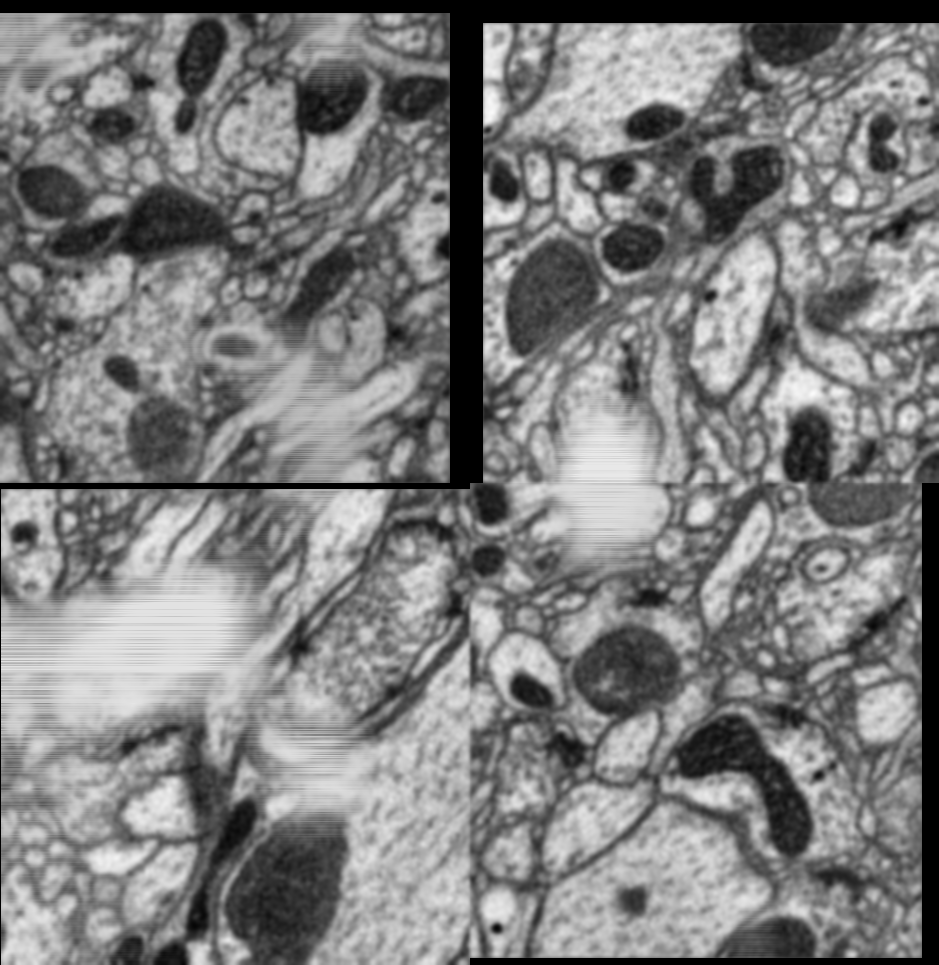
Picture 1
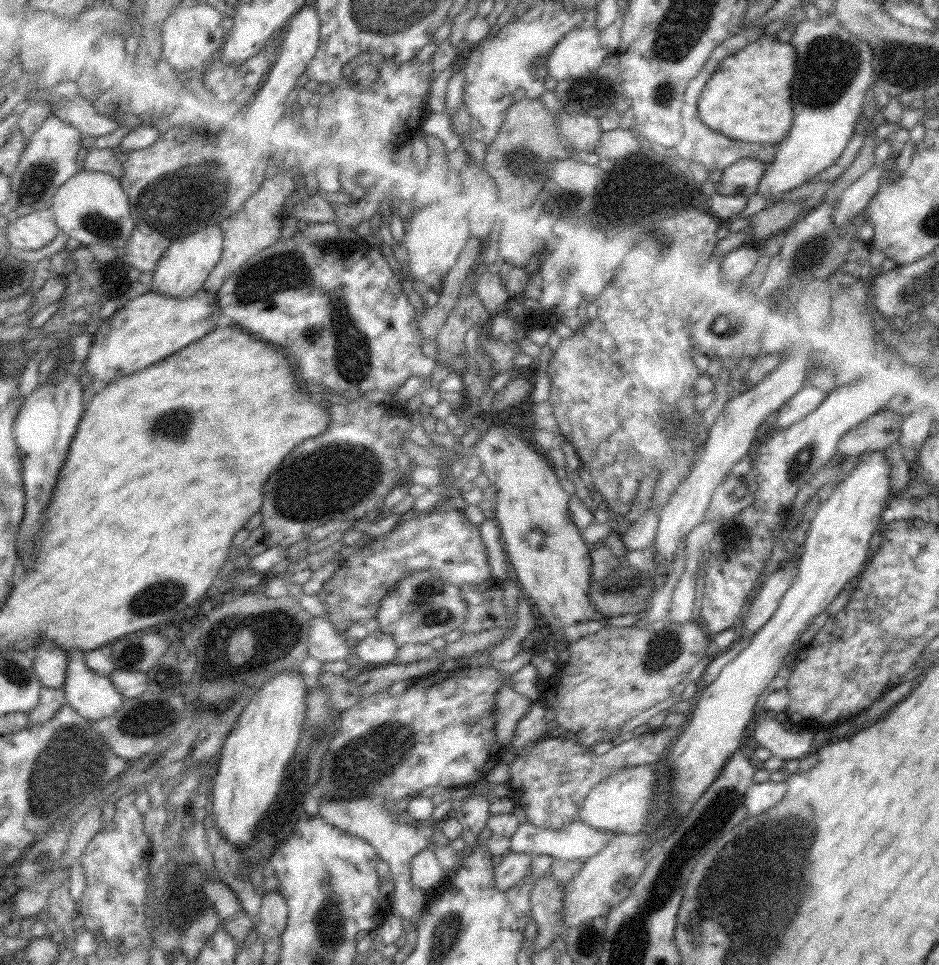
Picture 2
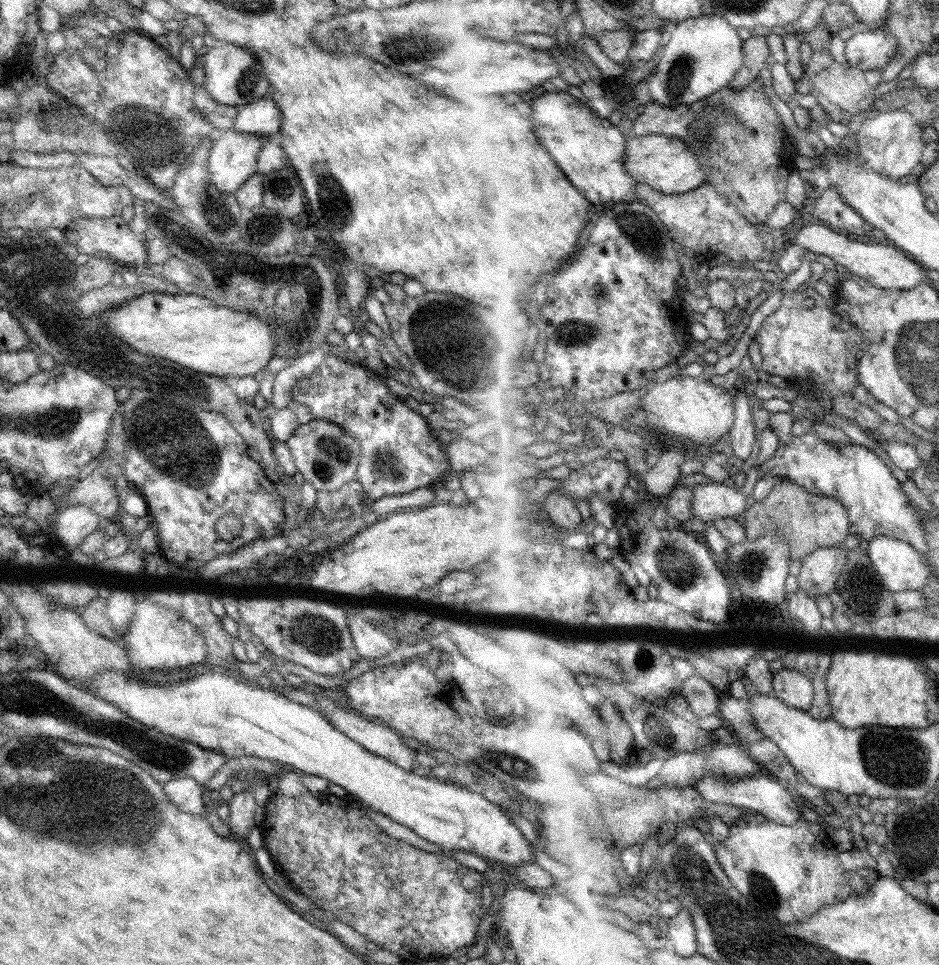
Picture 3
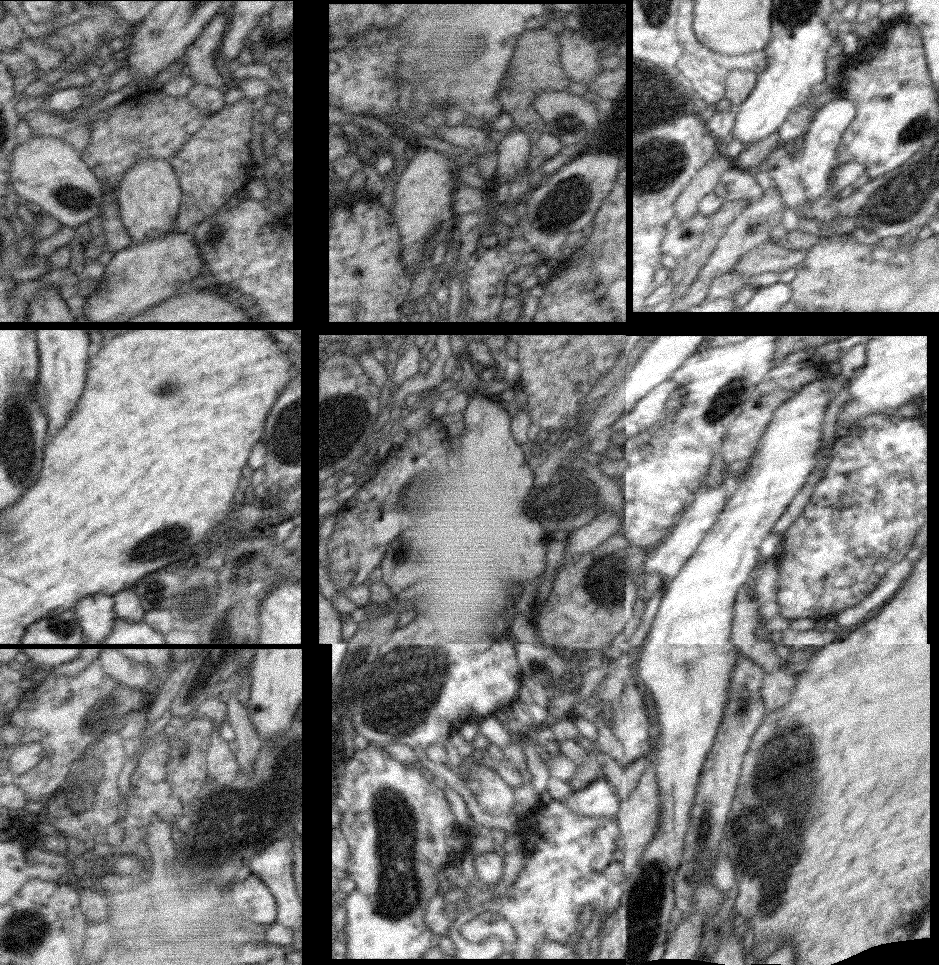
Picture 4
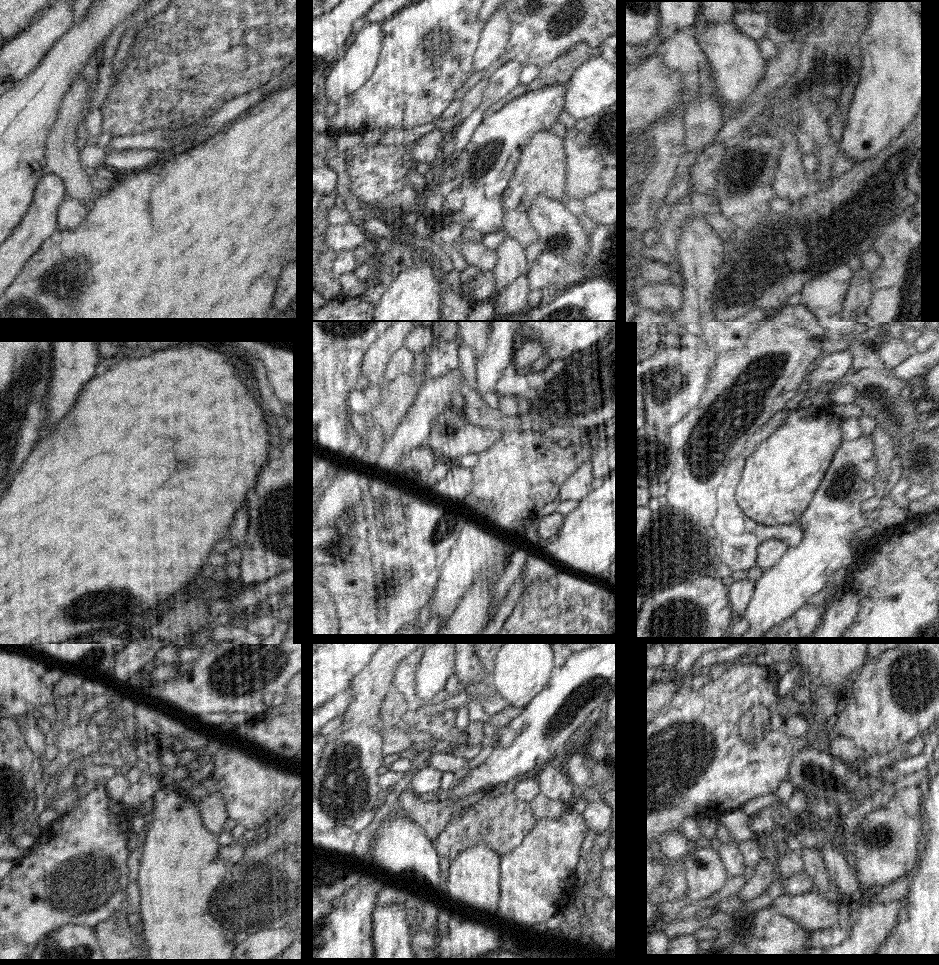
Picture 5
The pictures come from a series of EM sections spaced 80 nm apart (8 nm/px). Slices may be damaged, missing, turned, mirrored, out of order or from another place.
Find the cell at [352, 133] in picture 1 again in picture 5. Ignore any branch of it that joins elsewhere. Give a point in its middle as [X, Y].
[830, 520]

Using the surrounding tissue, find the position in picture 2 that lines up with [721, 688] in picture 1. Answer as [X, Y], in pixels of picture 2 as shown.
[284, 214]

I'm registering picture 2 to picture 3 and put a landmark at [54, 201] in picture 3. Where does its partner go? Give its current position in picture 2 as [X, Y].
[120, 869]

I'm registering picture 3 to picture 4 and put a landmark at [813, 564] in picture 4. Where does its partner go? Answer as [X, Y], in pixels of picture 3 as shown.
[320, 830]

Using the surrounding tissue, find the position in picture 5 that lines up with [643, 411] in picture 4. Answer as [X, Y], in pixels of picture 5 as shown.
[377, 522]

